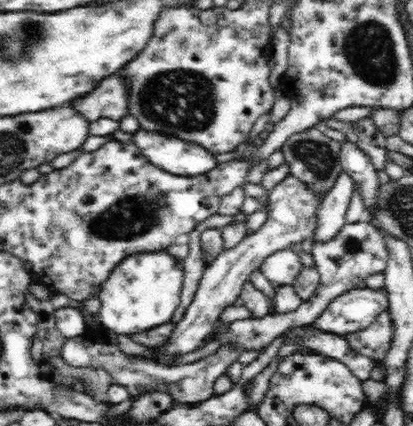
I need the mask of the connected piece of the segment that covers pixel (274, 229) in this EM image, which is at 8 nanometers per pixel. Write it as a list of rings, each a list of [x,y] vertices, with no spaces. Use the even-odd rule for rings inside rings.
[[[291,175],[268,193],[268,216],[257,231],[247,234],[235,247],[223,250],[210,265],[206,265],[205,273],[201,277],[199,287],[189,309],[185,311],[183,319],[175,324],[167,345],[161,349],[150,349],[151,353],[158,356],[182,356],[203,347],[203,341],[209,338],[209,332],[215,325],[217,317],[223,309],[235,303],[242,287],[255,269],[273,253],[283,249],[299,246],[302,241],[310,239],[318,229],[318,213],[321,195],[315,189],[305,184],[299,178]]]

